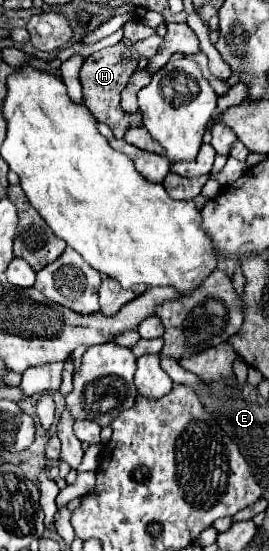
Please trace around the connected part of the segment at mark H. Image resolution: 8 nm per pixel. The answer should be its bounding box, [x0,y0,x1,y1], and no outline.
[79,20,155,138]

